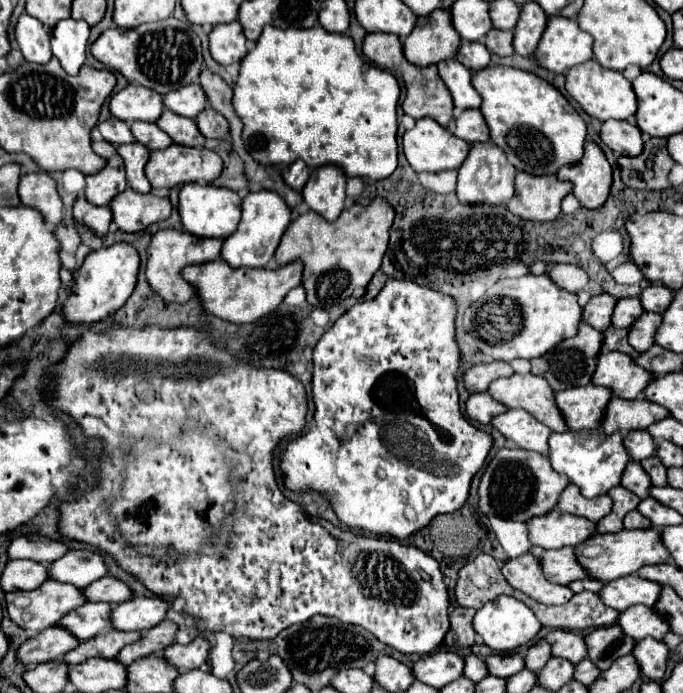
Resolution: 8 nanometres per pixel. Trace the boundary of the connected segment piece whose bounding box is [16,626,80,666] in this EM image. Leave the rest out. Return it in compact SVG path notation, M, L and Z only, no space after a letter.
M58 626L56 628L46 628L38 636L28 638L16 650L16 658L24 666L50 662L50 660L58 660L60 656L64 656L64 652L70 652L78 644L80 642L74 636L68 636L68 632L64 628L58 628Z

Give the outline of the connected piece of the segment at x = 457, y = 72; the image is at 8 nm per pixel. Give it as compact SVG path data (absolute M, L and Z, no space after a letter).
M444 60L438 64L438 70L440 70L440 76L454 98L456 108L460 108L460 110L480 108L482 98L474 90L474 86L470 82L472 74L468 72L468 68L464 68L464 64L460 64L458 60Z

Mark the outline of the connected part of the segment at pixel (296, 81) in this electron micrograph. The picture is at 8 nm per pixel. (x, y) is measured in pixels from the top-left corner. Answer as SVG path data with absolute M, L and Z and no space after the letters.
M274 26L264 28L256 46L242 60L240 76L238 76L238 82L234 86L234 108L244 122L242 138L246 142L248 152L256 160L260 160L264 164L290 164L296 158L300 158L308 164L308 168L318 168L318 166L324 166L324 164L336 164L336 166L344 168L348 178L358 176L366 182L376 182L376 180L388 178L398 166L398 158L396 158L398 156L398 142L396 142L396 132L398 132L396 106L398 106L398 100L400 100L400 86L398 86L398 80L390 72L380 70L374 64L366 62L362 56L358 56L354 40L348 34L324 32L324 28L320 28L320 26L314 26L314 28L308 28L308 30L306 28L286 28L286 30L282 30L282 28L274 28Z

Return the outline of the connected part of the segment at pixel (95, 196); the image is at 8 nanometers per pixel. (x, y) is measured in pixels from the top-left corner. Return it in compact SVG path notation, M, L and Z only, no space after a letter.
M106 140L92 144L94 152L106 160L106 166L86 176L86 198L94 206L108 206L110 200L126 190L126 176L124 176L124 164L120 160L120 154L116 152L116 146L108 144Z

